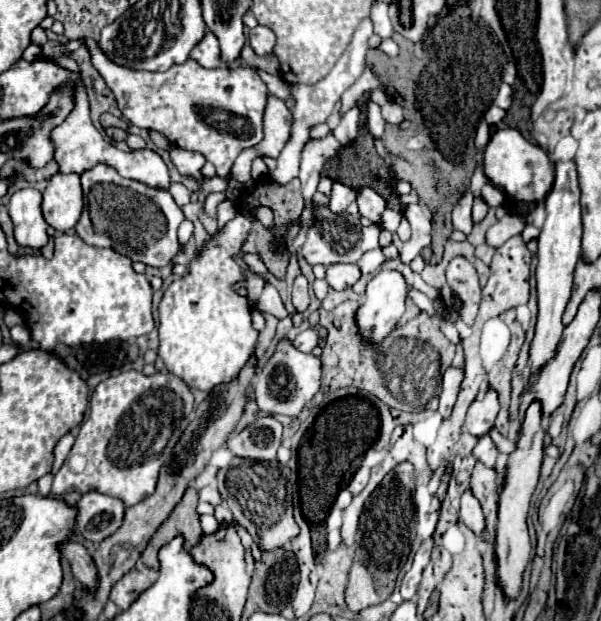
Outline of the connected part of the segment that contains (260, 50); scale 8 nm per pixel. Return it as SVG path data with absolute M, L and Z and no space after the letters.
M254 27L250 29L248 33L248 41L250 41L250 47L258 53L258 55L268 55L272 53L272 47L276 45L276 35L270 27Z

